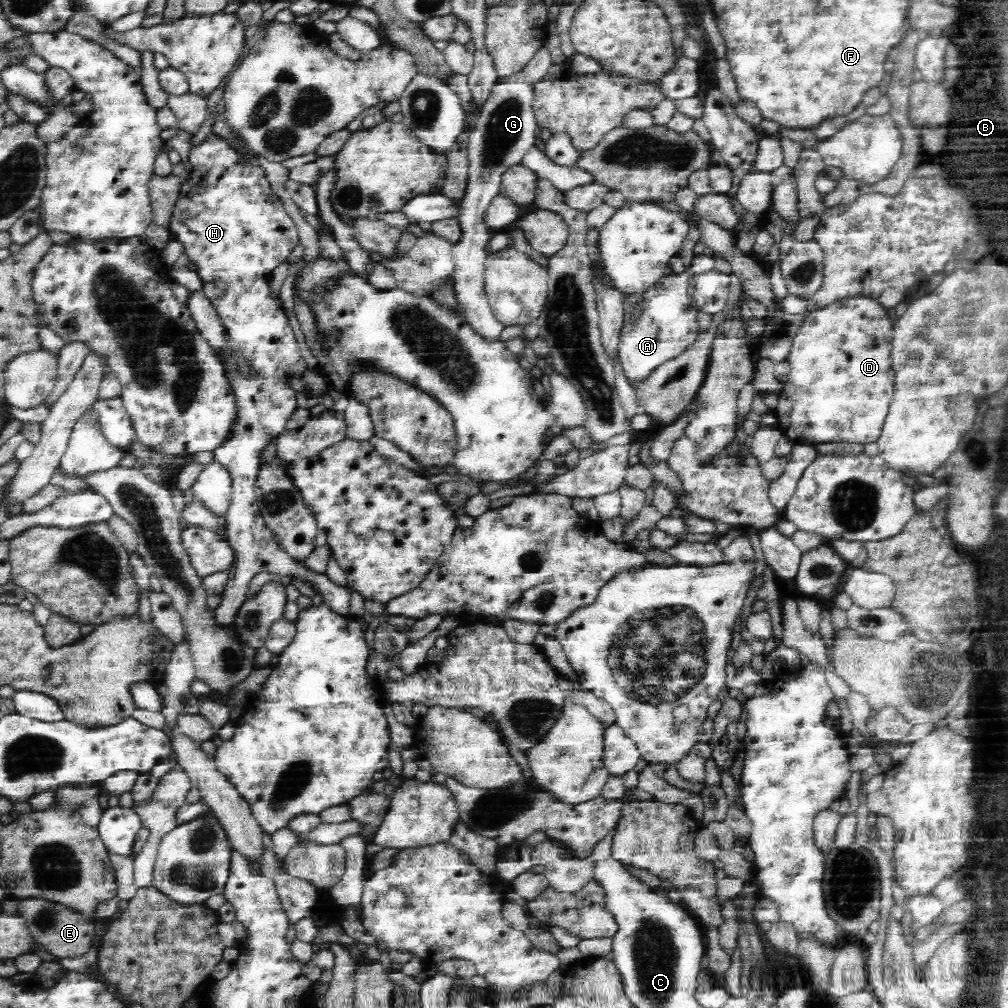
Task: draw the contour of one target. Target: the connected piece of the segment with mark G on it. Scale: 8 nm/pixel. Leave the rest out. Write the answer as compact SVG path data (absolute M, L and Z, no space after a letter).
M542 44L520 74L502 78L494 85L475 122L474 130L467 134L467 183L456 216L460 223L462 238L452 247L455 264L452 276L455 278L456 297L459 298L462 314L484 341L498 341L505 326L492 314L485 296L484 263L488 256L487 248L491 236L483 216L492 199L499 195L502 174L518 165L524 154L534 147L538 128L532 108L532 84L539 81L551 66L552 56L548 48Z

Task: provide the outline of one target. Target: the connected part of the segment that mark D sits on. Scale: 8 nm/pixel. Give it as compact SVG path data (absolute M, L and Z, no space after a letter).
M856 296L854 298L846 298L824 307L822 310L815 310L807 313L802 326L793 341L787 362L790 363L791 372L788 383L779 392L779 404L775 411L777 426L790 440L796 445L818 445L822 442L857 442L858 444L866 444L877 442L881 435L883 425L888 414L893 395L895 377L891 368L890 354L893 340L893 323L890 321L885 308L871 298Z

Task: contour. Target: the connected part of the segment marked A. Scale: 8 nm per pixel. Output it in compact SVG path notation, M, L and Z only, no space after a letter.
M686 271L681 274L672 272L660 278L652 288L644 292L640 320L636 324L627 324L627 320L623 320L619 358L627 387L630 387L636 396L636 391L648 381L648 376L651 376L658 366L676 358L696 341L700 329L696 322L696 309L690 305L692 298L688 294L688 284L690 275Z

